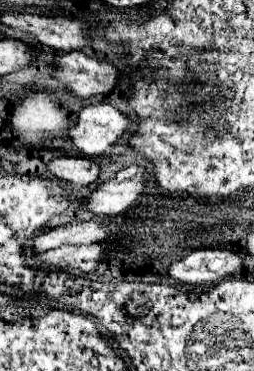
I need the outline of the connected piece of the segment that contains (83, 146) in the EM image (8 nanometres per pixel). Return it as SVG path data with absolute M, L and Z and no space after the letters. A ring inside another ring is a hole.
M108 103L86 105L78 113L78 121L70 125L68 141L72 141L78 153L98 157L116 145L128 125L130 119Z

